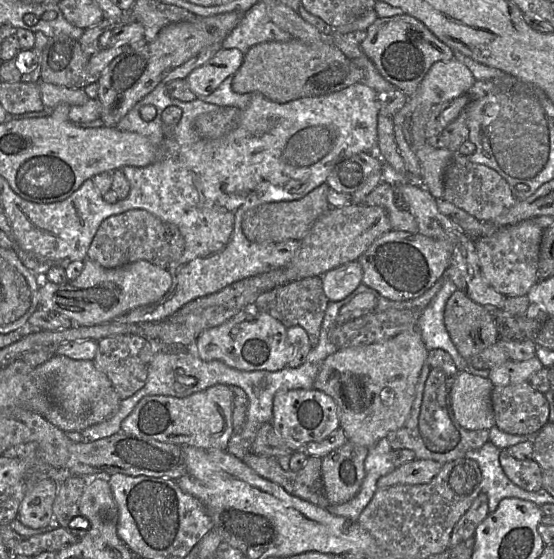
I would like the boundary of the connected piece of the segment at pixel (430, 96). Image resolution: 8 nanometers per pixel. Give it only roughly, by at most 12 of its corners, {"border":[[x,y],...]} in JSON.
{"border":[[455,58],[435,62],[395,113],[403,124],[418,106],[466,94],[475,81]]}

